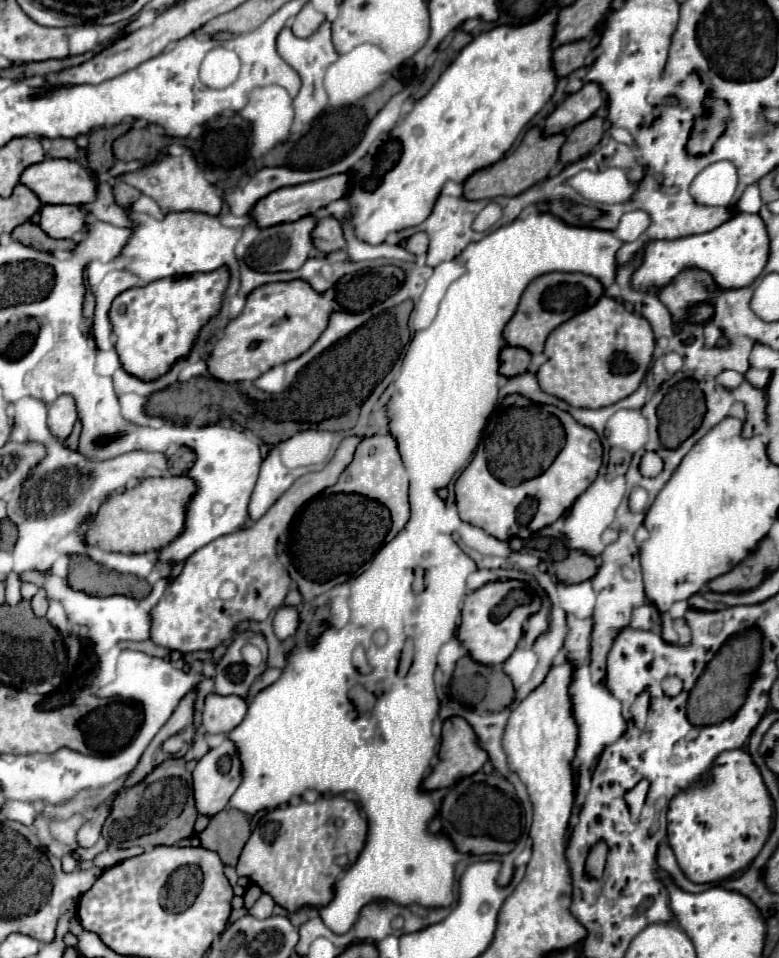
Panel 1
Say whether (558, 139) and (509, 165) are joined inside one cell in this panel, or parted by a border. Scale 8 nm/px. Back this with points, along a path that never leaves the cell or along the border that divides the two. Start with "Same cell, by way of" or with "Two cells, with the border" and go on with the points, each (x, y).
Same cell, by way of (533, 149)

